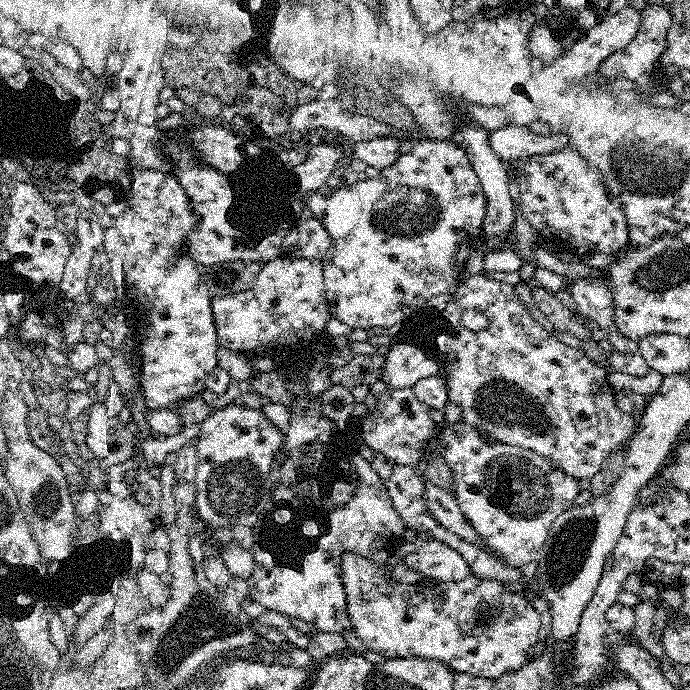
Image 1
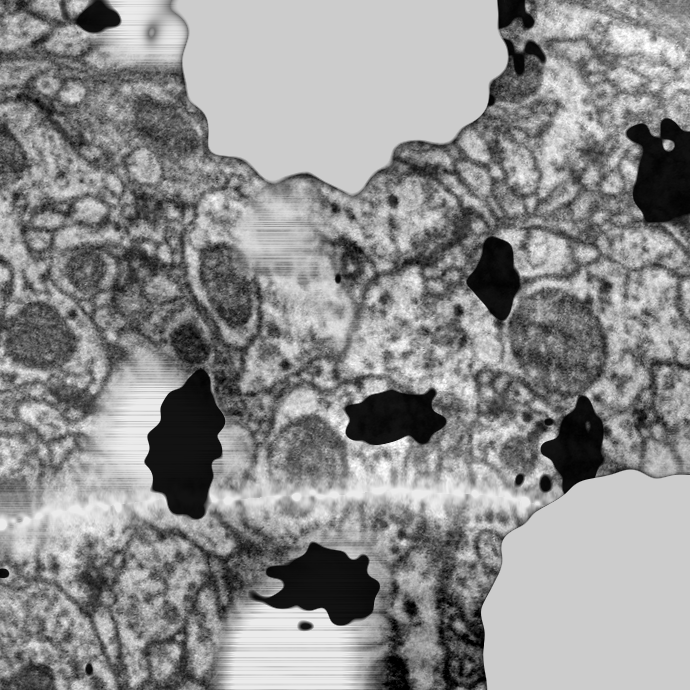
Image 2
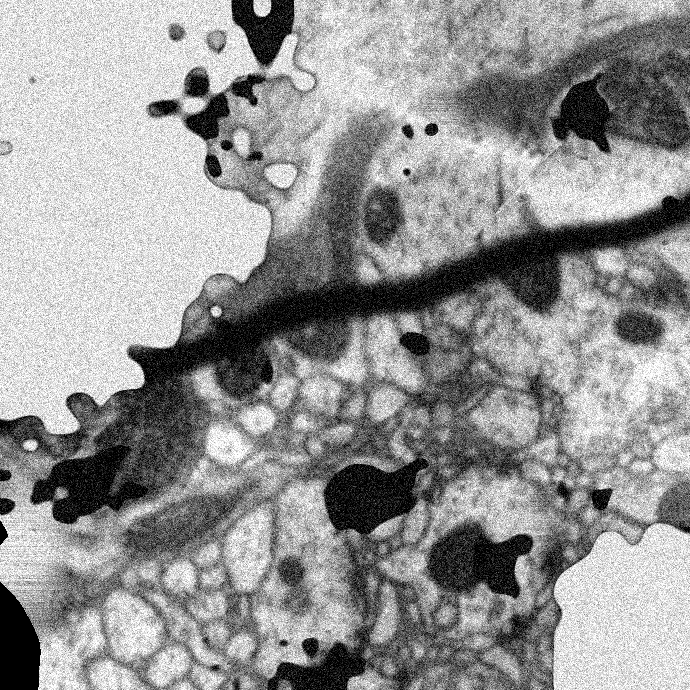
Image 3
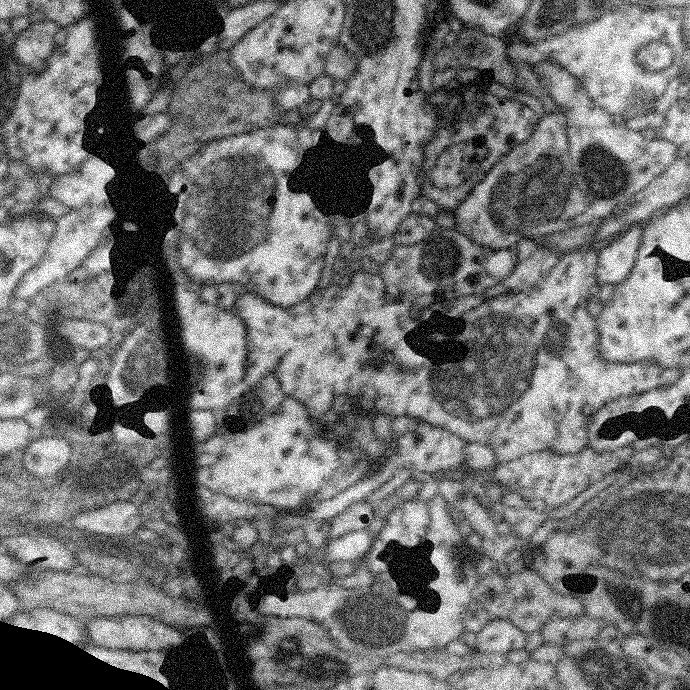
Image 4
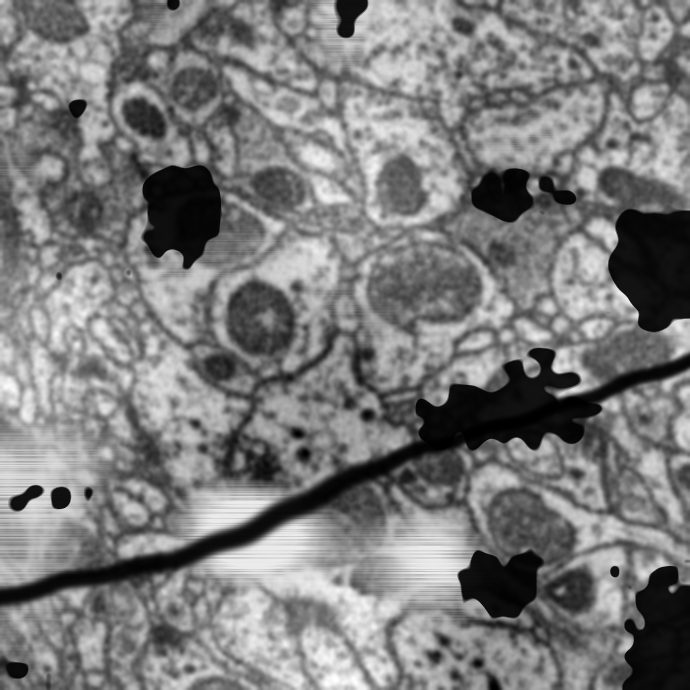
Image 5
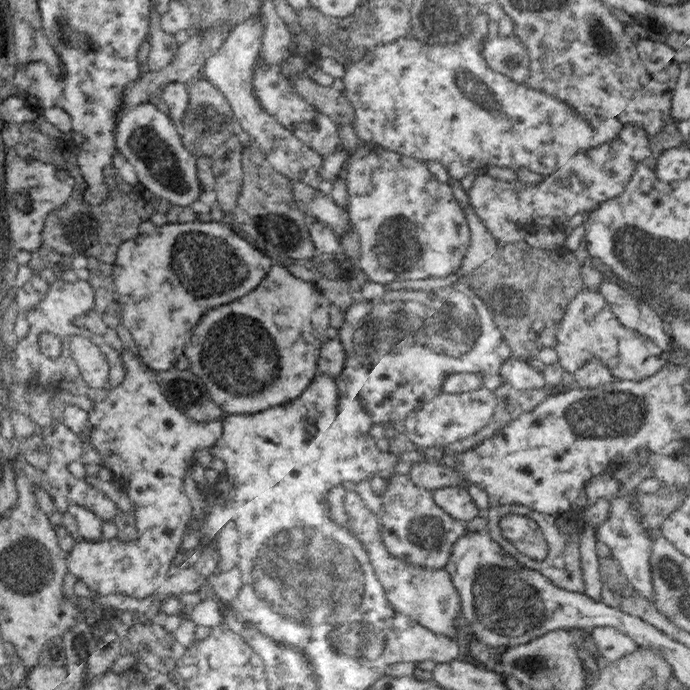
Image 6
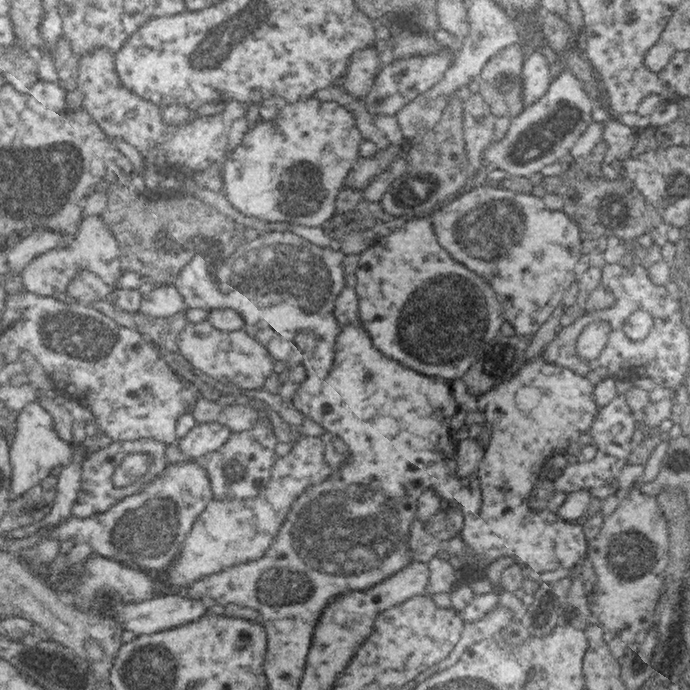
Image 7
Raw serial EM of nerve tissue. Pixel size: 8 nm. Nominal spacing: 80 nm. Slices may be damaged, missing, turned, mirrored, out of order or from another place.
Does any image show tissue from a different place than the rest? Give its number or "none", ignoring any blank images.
3

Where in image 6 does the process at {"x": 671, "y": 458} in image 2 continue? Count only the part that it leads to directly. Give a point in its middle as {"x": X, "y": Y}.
{"x": 472, "y": 681}

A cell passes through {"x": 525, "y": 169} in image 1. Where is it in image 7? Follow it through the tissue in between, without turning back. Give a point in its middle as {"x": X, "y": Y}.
{"x": 95, "y": 250}

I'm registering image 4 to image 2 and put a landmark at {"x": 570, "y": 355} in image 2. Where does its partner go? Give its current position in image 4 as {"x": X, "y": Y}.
{"x": 500, "y": 356}

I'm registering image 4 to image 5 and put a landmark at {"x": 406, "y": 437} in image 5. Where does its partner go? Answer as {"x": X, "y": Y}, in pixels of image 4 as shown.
{"x": 362, "y": 276}

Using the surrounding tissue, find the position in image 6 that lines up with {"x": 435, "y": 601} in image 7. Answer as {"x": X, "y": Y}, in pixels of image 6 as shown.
{"x": 209, "y": 636}

